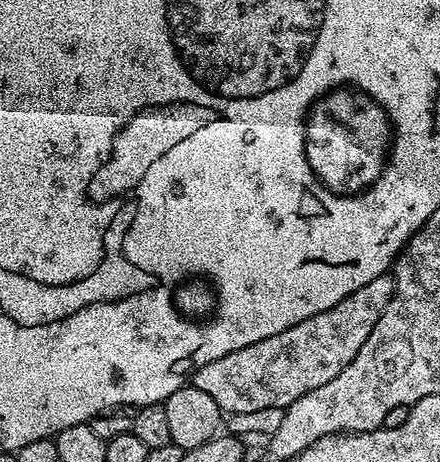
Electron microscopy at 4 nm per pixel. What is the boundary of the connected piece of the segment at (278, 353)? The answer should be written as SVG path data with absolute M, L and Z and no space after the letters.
M392 273L383 276L375 276L371 284L359 288L359 292L351 292L335 308L327 308L327 312L319 312L303 324L295 324L295 328L287 328L287 332L279 332L279 336L271 336L267 340L259 340L259 344L251 344L247 348L239 348L239 352L231 352L227 356L219 356L219 360L211 360L211 364L203 364L191 376L191 385L207 392L215 404L226 415L242 414L243 412L256 412L262 408L279 408L285 410L299 396L307 396L307 392L315 392L315 388L323 388L327 380L335 380L355 356L359 356L359 348L371 336L371 328L379 324L379 316L387 308L387 304L393 298Z

